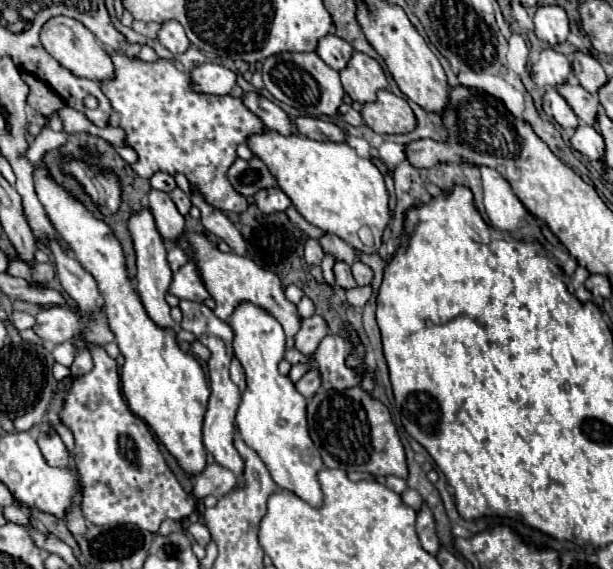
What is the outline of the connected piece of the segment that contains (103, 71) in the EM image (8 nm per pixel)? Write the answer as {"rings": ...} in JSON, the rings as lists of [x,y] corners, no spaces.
{"rings":[[[56,16],[48,20],[42,28],[40,40],[42,40],[42,46],[48,50],[48,54],[54,56],[58,64],[70,70],[74,76],[96,80],[96,82],[114,80],[114,64],[110,54],[102,44],[98,44],[96,36],[88,28],[84,28],[84,24],[80,24],[78,20],[72,20],[66,16]]]}

